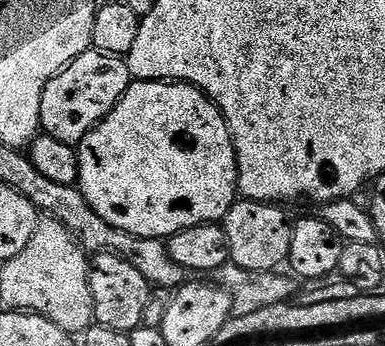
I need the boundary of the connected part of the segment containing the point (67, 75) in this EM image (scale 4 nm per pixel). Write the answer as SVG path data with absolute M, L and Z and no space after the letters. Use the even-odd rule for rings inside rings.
M94 49L81 53L81 57L55 72L51 80L44 83L37 123L43 126L42 130L49 137L77 145L108 115L113 105L121 101L125 89L129 89L132 82L133 76L126 58Z

